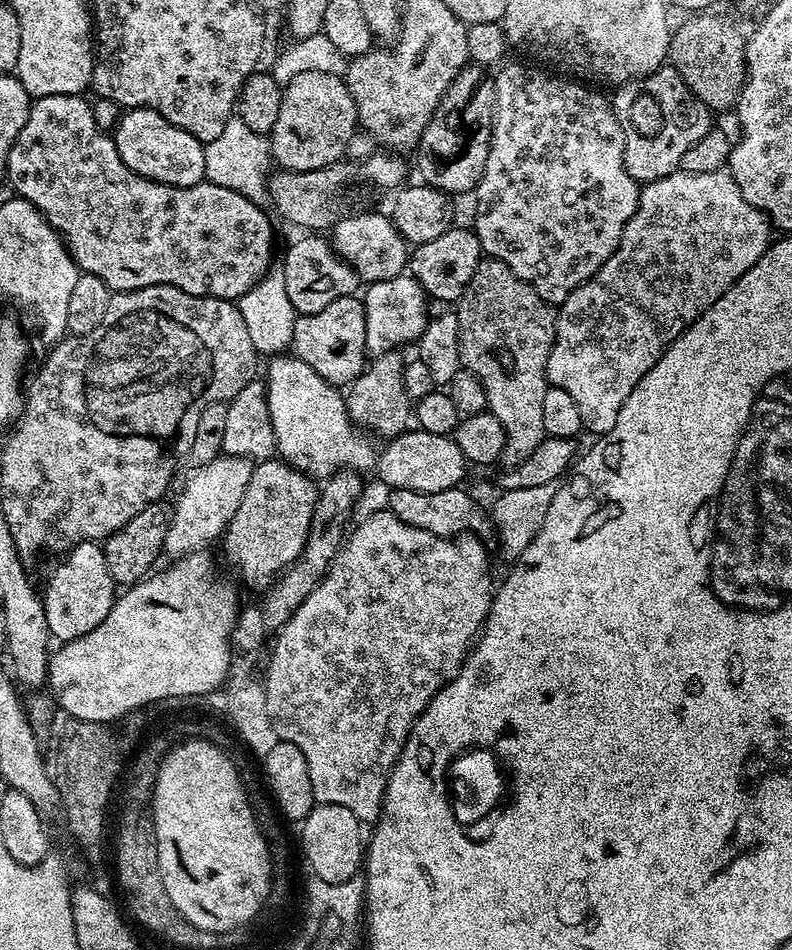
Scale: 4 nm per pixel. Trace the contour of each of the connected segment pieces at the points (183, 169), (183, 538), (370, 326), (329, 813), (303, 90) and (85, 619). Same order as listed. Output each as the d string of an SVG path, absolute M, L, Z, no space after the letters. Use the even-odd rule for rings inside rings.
M133 108L125 111L123 115L124 117L116 124L114 139L118 154L130 171L143 176L145 180L169 184L172 188L189 188L204 180L204 145L199 140L186 134L181 128L176 129L174 125L167 124L159 114L148 108Z
M223 454L214 462L195 469L172 508L163 555L172 556L168 558L188 556L192 552L205 551L211 540L219 541L228 529L230 518L234 518L234 510L242 506L242 494L246 494L246 482L250 482L252 470L249 461Z
M405 274L392 278L390 282L367 285L368 293L362 296L366 314L366 346L368 356L375 358L387 352L403 349L403 344L419 341L430 321L429 301L420 290L420 285ZM428 303L428 304L427 304Z
M316 804L304 821L301 821L302 850L319 880L337 884L353 880L361 871L364 857L364 837L362 838L362 822L344 806L333 804Z
M302 74L294 78L289 84L283 85L281 91L281 106L278 107L278 120L274 123L274 128L270 135L270 151L273 161L285 172L322 172L331 169L331 164L336 164L348 152L348 147L352 144L352 135L358 132L358 121L356 119L356 107L352 95L348 92L348 85L344 83L340 76L330 76L328 74Z
M99 543L75 544L52 572L48 589L42 592L46 622L57 641L67 642L90 634L110 614L112 603L118 595L118 586L106 566L104 549Z

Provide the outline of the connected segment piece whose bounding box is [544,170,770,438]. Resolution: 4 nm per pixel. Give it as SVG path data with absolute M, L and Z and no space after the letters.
M677 170L662 180L655 180L641 191L634 218L630 218L630 222L620 239L620 244L616 248L616 253L596 271L596 275L592 276L587 283L581 288L574 289L567 300L558 308L556 337L552 343L550 358L546 362L544 374L548 377L548 383L551 387L564 390L566 394L570 394L570 399L577 404L578 410L582 414L585 433L593 432L593 437L603 438L607 432L614 430L614 426L618 422L618 410L622 410L622 402L626 402L626 398L630 398L630 394L636 389L638 382L642 382L644 375L656 365L660 355L703 312L710 310L710 306L717 304L742 276L756 265L758 258L762 258L764 251L770 247L768 228L770 229L768 217L754 206L750 206L750 202L746 202L746 198L742 198L742 190L738 190L738 186L732 180L731 175L728 174L712 173L710 175L694 176L683 170Z

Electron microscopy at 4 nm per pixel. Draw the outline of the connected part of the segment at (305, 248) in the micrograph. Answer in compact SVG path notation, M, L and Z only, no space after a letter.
M308 234L305 237L305 240L289 246L282 271L286 278L286 298L290 298L290 306L297 314L310 316L318 314L318 310L326 310L326 306L338 302L343 296L353 295L357 291L358 277L347 264L338 259L332 251L331 243L323 235Z

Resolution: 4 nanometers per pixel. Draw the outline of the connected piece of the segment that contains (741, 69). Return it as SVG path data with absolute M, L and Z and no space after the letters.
M710 12L687 17L669 39L669 61L687 88L713 113L733 111L745 86L747 37Z

